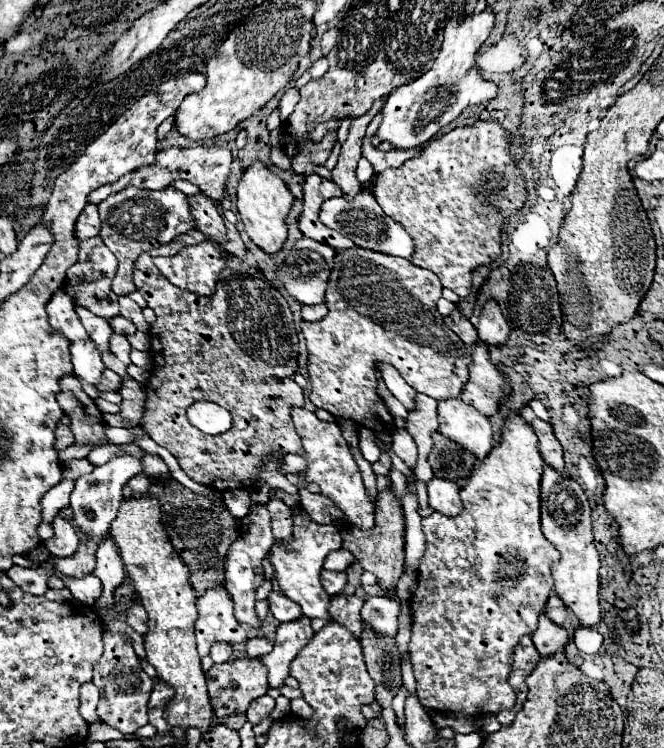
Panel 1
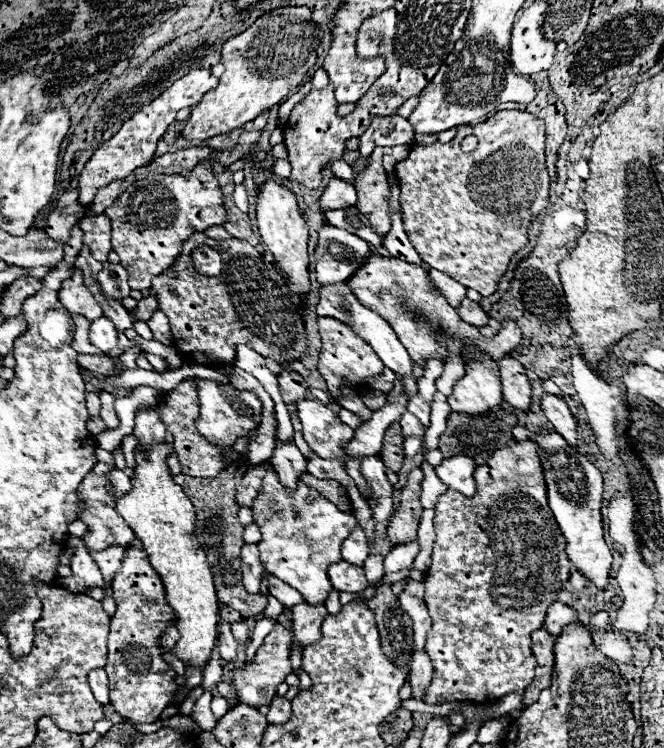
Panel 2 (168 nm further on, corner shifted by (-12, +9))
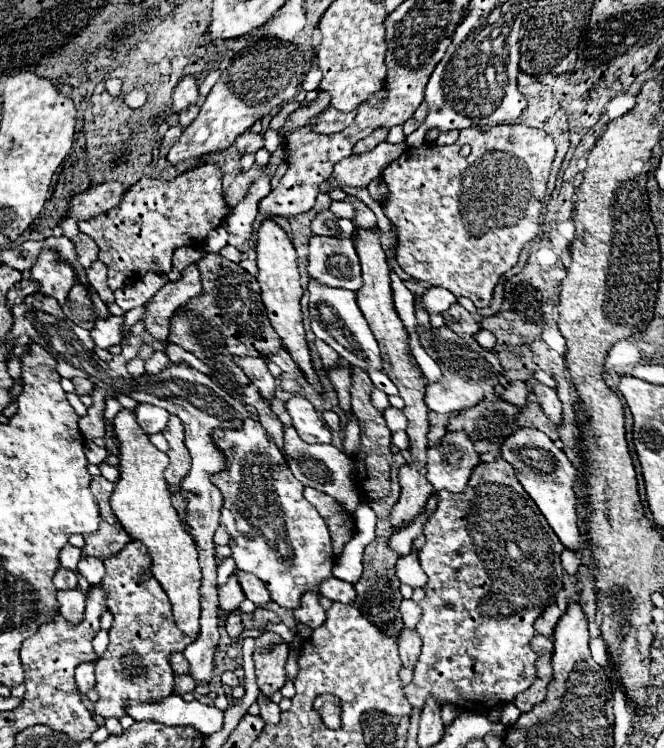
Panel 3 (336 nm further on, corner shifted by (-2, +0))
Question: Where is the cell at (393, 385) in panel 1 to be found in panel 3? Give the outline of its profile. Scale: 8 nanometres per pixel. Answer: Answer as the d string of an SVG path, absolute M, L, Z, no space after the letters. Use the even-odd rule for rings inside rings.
M312 278L308 284L308 292L310 292L310 320L312 320L310 326L312 326L312 332L316 334L316 338L320 338L328 346L332 346L342 358L346 358L350 362L350 366L358 366L362 370L370 370L370 368L382 370L378 342L376 342L374 334L370 332L370 326L366 324L358 304L356 304L356 294L350 290L324 286Z

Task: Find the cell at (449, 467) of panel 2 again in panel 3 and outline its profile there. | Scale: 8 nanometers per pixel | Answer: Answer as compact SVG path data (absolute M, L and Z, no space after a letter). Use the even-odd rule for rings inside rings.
M446 432L446 436L432 448L428 448L428 480L434 490L464 492L472 470L480 464L480 454L474 450L466 432Z

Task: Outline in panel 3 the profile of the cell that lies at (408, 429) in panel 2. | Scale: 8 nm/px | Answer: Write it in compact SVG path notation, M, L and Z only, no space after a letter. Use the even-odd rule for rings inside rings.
M388 406L386 410L384 410L384 418L386 418L386 424L388 424L388 428L394 432L394 430L404 430L406 428L406 416L404 416L404 412L402 410L398 410L398 408L394 408L394 406Z

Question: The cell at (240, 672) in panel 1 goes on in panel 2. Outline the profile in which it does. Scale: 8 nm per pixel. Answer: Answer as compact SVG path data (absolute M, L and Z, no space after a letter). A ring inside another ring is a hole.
M280 623L266 635L264 643L260 645L260 649L254 655L254 661L244 663L242 667L236 667L232 671L232 685L236 689L236 699L240 703L246 703L250 707L262 707L262 705L270 705L272 697L276 695L276 687L286 679L286 675L292 671L290 667L290 647L288 647L288 639L292 639L292 631L290 627L282 627Z

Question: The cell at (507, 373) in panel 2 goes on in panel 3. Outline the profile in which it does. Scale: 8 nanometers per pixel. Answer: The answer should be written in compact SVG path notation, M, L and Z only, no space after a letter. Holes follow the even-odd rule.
M512 382L510 384L510 388L506 388L504 390L504 394L502 394L502 398L506 400L506 402L510 402L510 404L516 404L516 406L524 406L526 404L526 398L528 398L528 394L532 392L532 388L528 386L528 384L524 384L524 382Z

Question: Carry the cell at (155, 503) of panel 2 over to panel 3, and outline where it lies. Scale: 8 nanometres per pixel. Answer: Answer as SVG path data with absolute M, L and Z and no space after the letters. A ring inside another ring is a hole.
M120 410L114 418L114 432L120 446L120 480L110 498L110 506L126 528L126 532L148 546L152 556L152 574L168 594L174 610L174 620L182 632L188 636L196 636L200 632L200 566L198 566L198 550L194 538L186 532L178 512L170 500L170 488L164 480L164 470L168 466L168 456L160 452L142 432L140 424L132 410Z

